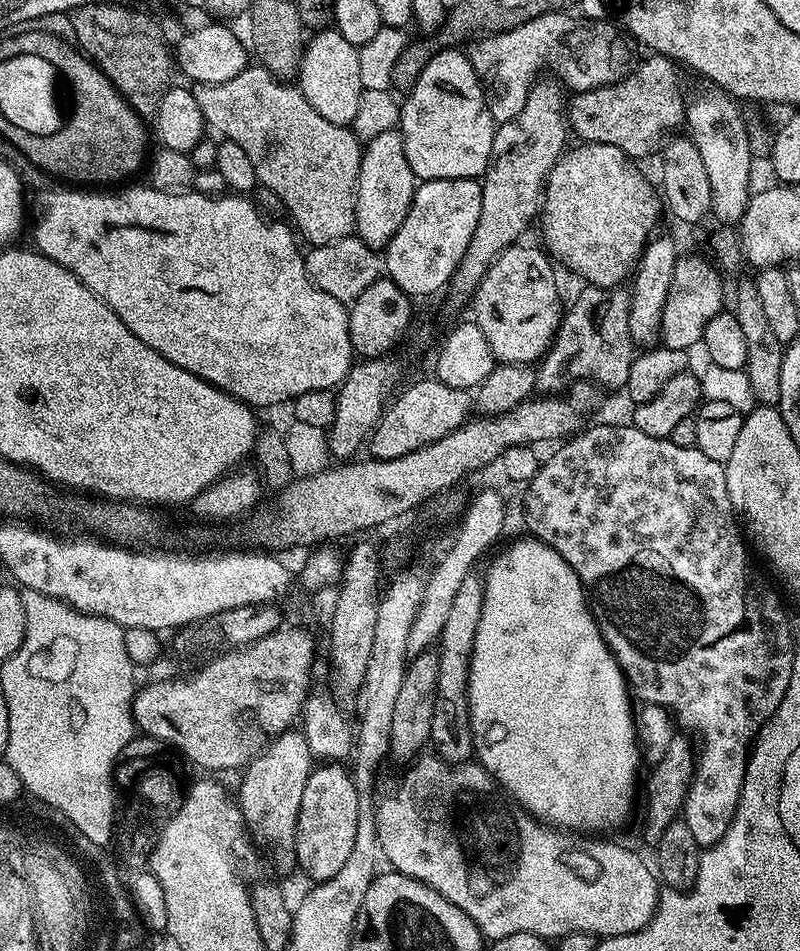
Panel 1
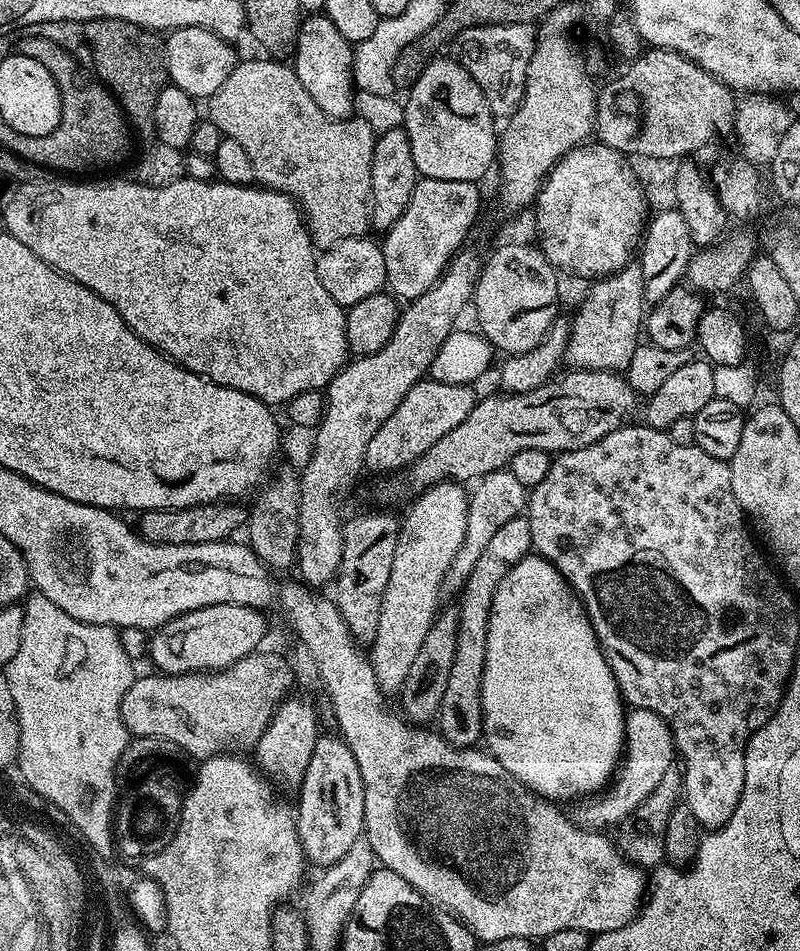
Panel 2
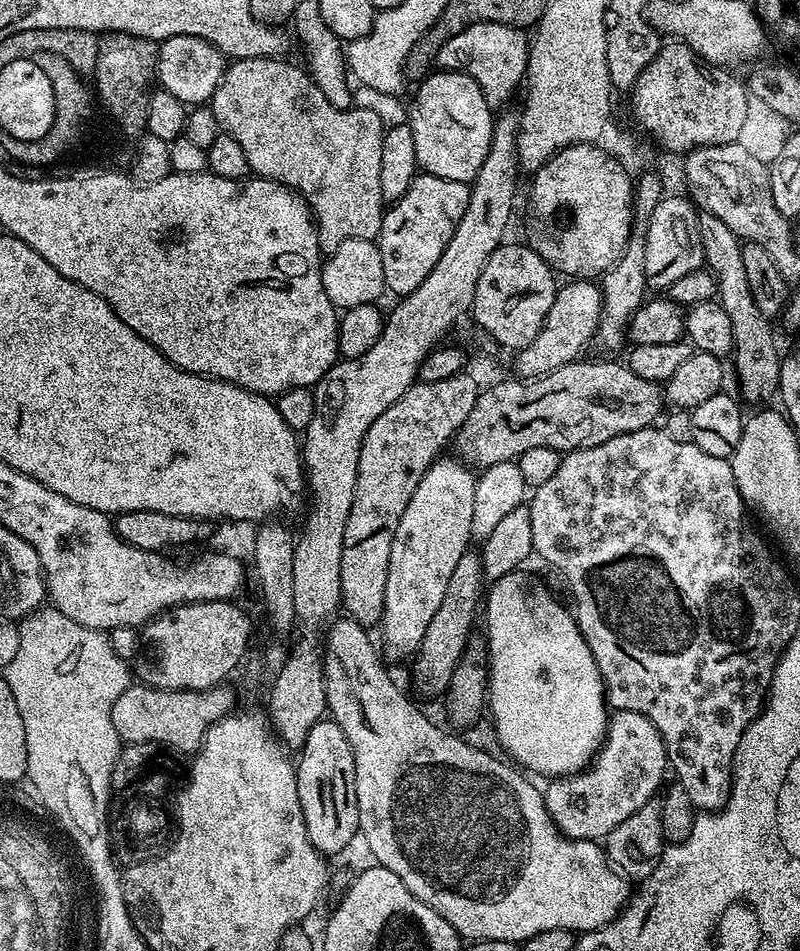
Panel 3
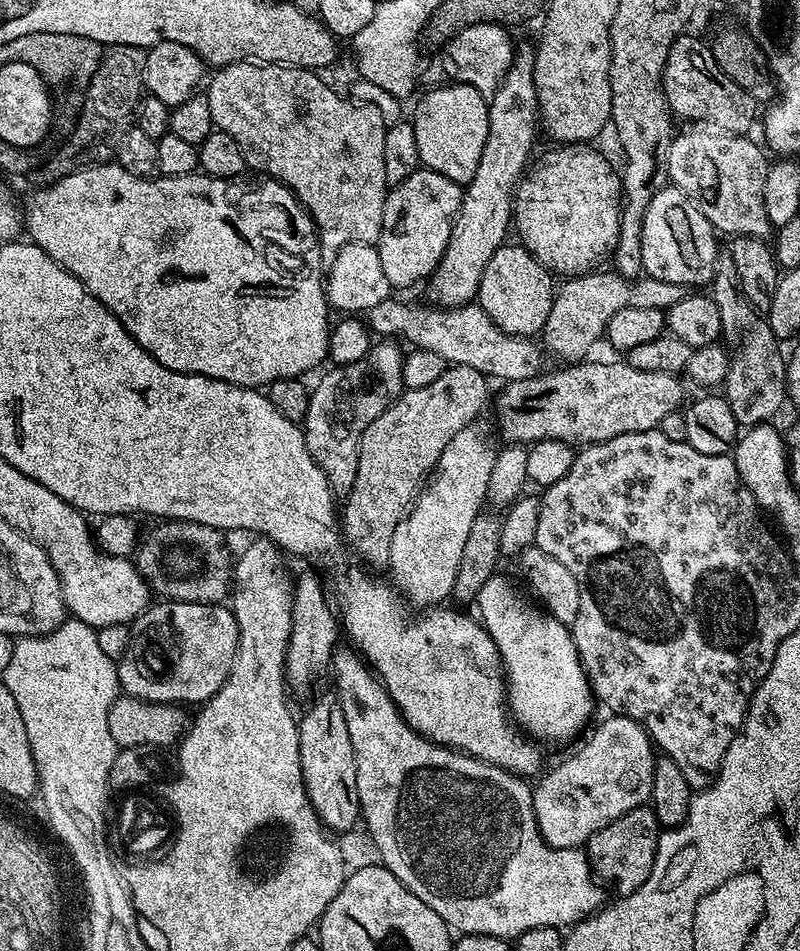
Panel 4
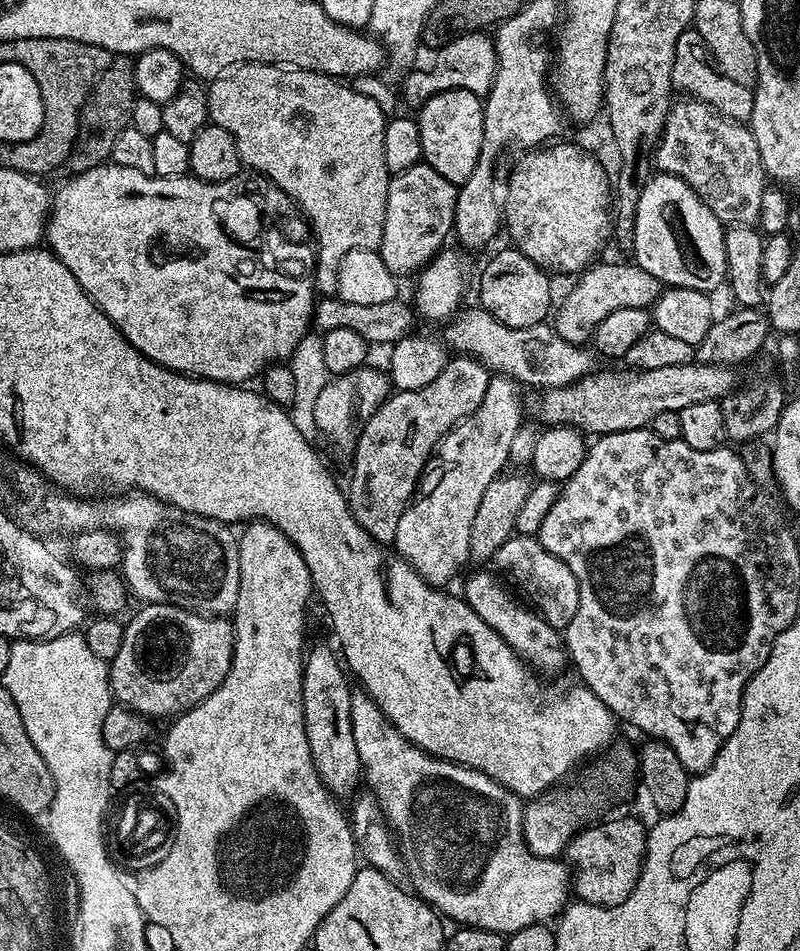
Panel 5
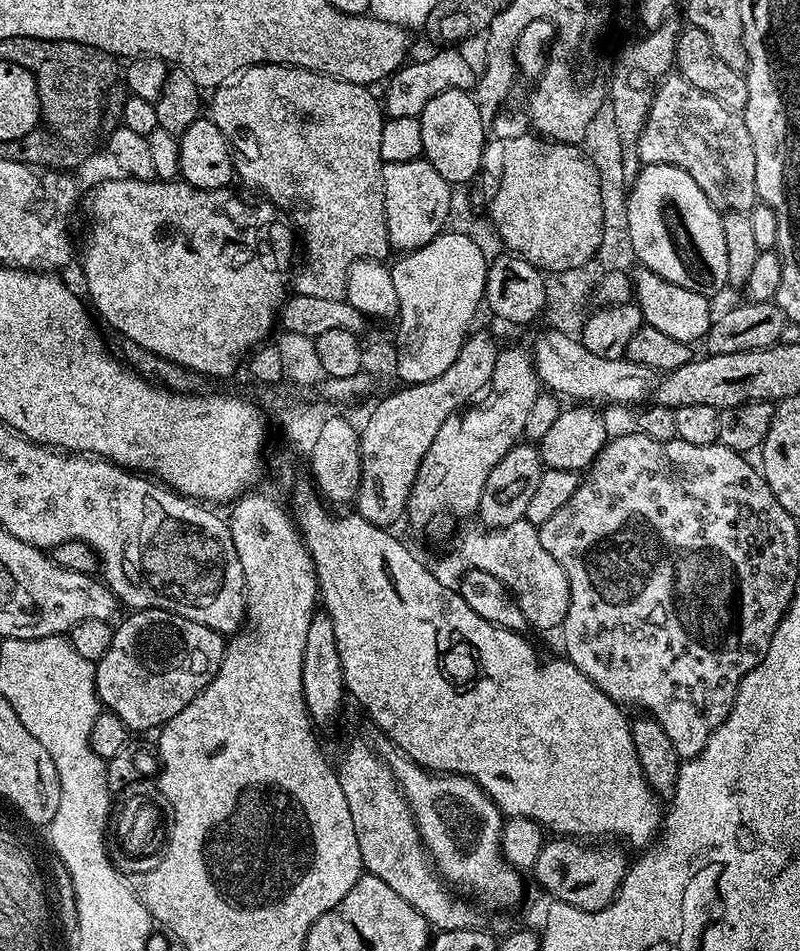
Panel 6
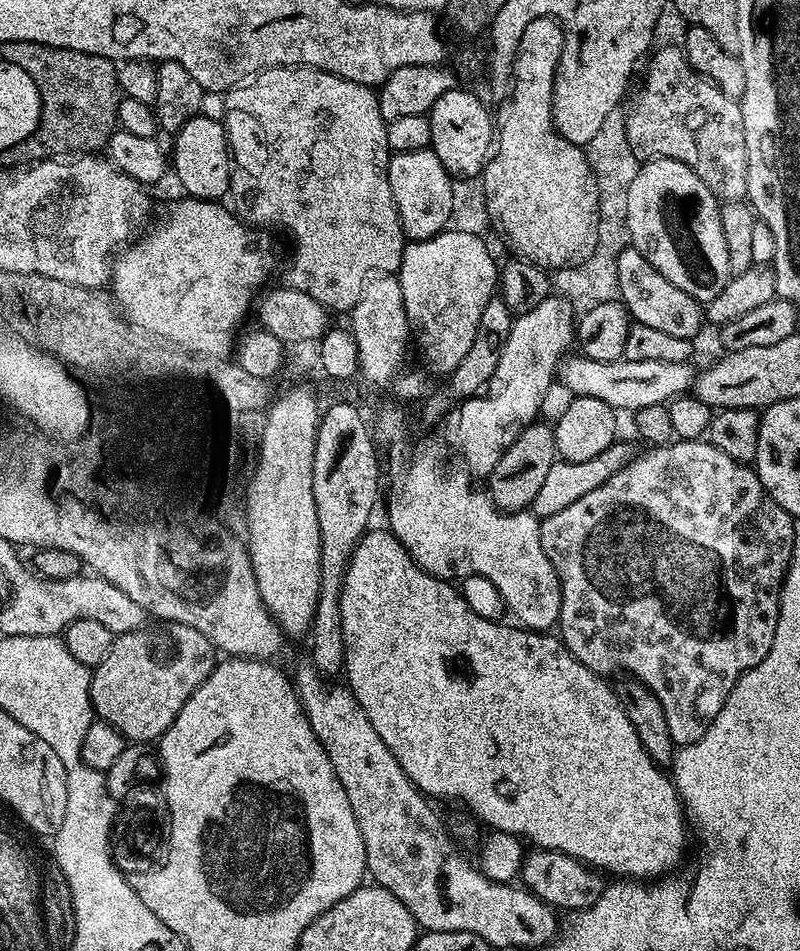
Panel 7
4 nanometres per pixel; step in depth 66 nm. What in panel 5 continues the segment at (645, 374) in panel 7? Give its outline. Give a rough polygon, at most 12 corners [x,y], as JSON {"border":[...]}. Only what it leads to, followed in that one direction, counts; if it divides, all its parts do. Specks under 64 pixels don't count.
{"border":[[483,306],[442,340],[489,373],[543,390],[593,371],[551,323],[511,328]]}

